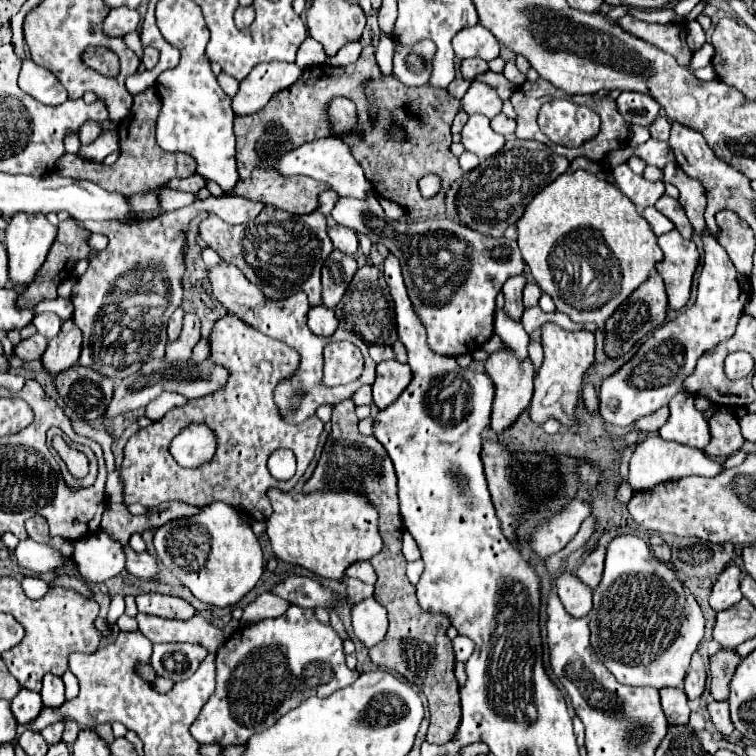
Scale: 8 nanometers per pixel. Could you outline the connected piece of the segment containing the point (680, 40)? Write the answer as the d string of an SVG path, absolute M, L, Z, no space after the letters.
M629 15L617 19L617 25L635 35L635 37L641 37L643 41L663 49L665 53L673 55L677 59L679 65L683 67L689 67L691 63L691 51L687 47L687 41L685 41L685 27L679 25L679 23L667 23L667 25L657 25L657 23L645 23L645 21L639 21L639 19L633 19Z

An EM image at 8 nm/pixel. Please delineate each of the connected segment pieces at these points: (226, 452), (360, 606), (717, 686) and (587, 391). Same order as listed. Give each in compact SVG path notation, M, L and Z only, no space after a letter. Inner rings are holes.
M225 315L213 325L209 349L209 359L229 369L227 383L215 393L195 399L191 405L171 409L161 421L131 435L125 445L123 467L119 467L123 505L141 503L145 507L159 507L165 501L183 501L203 507L213 501L223 501L255 521L265 521L271 513L267 491L277 487L287 493L295 487L313 459L319 435L323 433L323 423L313 415L299 425L291 425L281 421L277 415L273 405L273 389L281 377L287 377L297 369L299 361L297 353L285 343L259 333L235 315ZM191 423L213 429L217 437L217 451L213 461L197 469L181 471L169 453L169 443ZM277 449L291 449L295 453L297 473L289 481L275 481L267 471L267 459Z
M373 597L363 599L351 605L351 625L355 637L367 647L373 647L381 641L381 637L385 637L387 611Z
M721 649L711 655L711 695L715 701L725 701L729 695L729 681L739 665L739 655L729 649Z
M587 385L583 389L581 397L583 397L583 405L585 405L587 415L595 415L597 413L597 393L595 393L595 389L591 385Z

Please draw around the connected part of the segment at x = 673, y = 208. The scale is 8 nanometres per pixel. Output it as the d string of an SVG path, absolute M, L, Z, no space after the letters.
M665 195L665 197L661 197L661 201L657 201L657 205L655 205L665 217L669 217L671 221L673 221L673 225L675 225L675 229L685 237L685 239L691 239L693 237L693 225L689 223L689 219L687 219L687 215L685 215L685 209L681 207L681 203L677 201L677 199L673 199L673 197L669 197L669 195Z

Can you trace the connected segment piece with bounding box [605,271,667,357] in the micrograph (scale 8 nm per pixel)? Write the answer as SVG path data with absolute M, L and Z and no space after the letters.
M653 271L649 279L631 293L627 303L621 303L621 307L605 321L605 353L609 357L627 353L635 343L651 335L665 321L665 315L667 315L667 295L663 287L663 279L657 271Z

